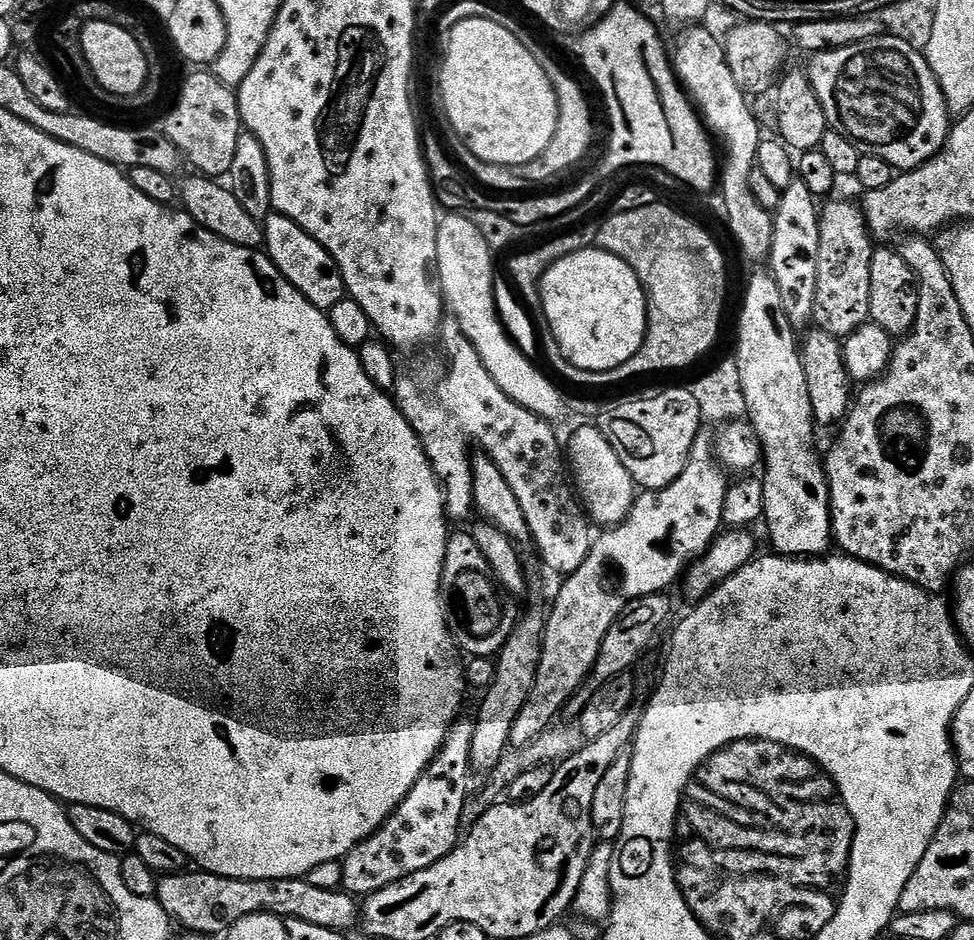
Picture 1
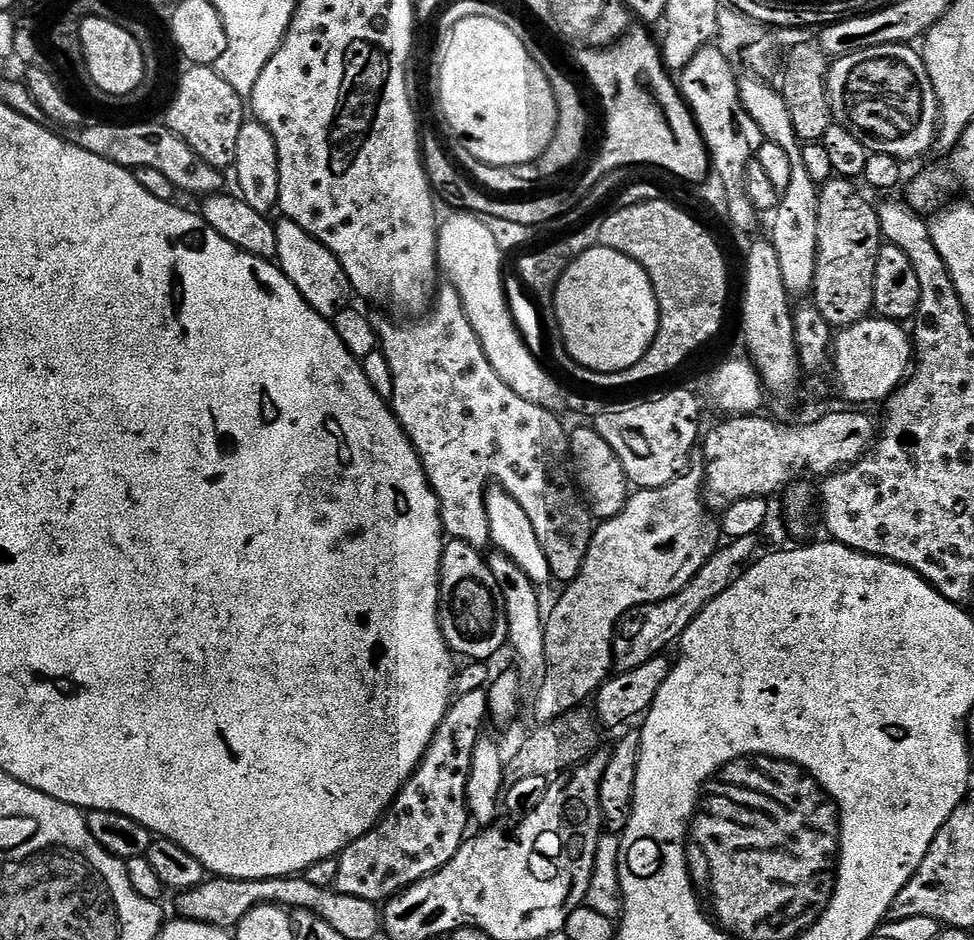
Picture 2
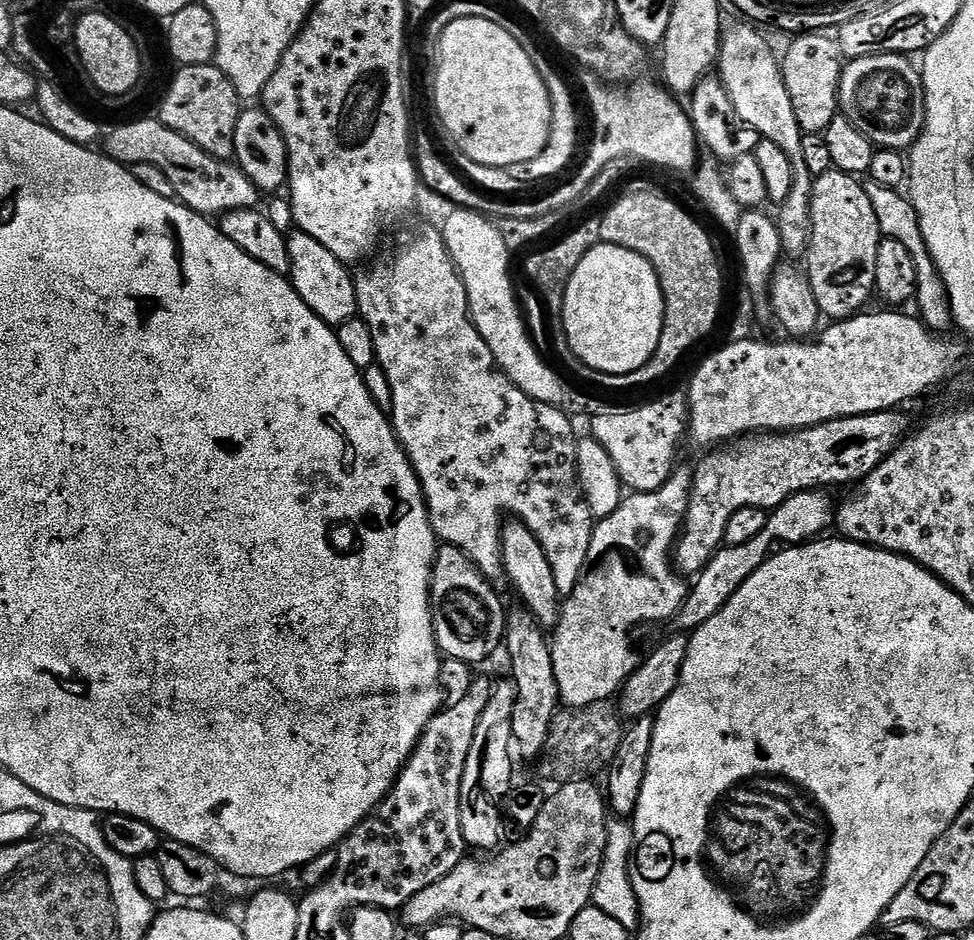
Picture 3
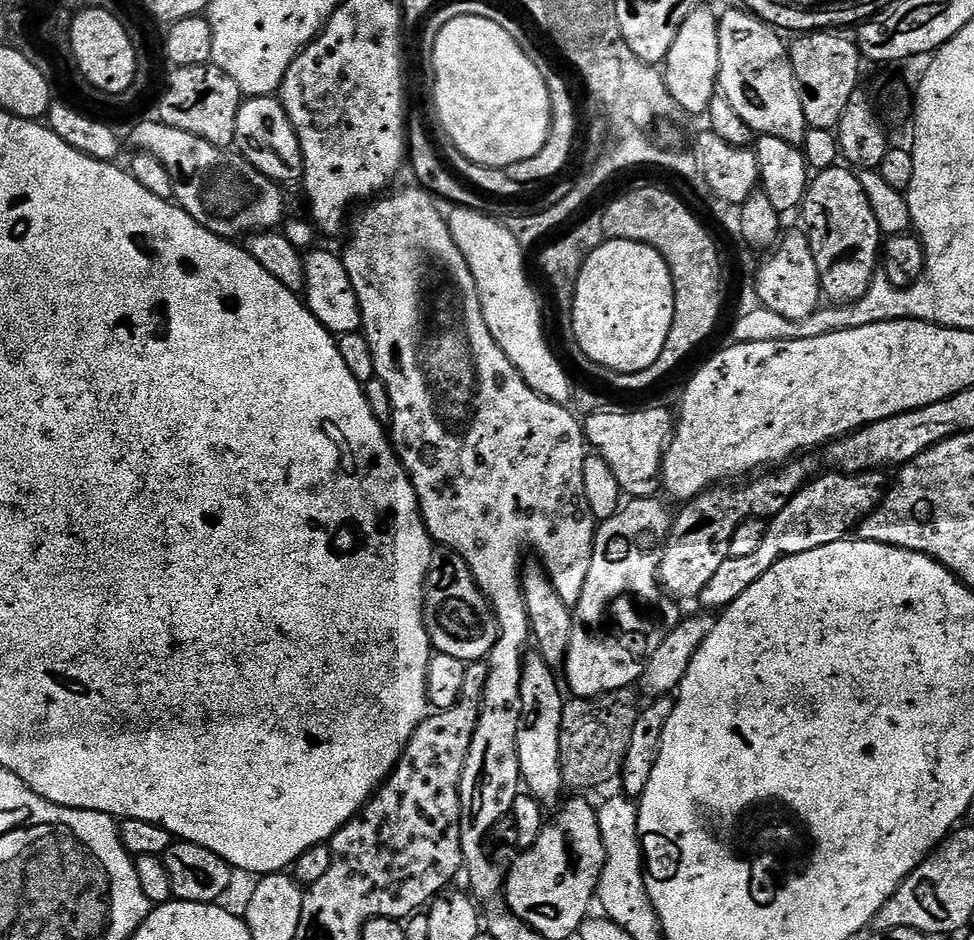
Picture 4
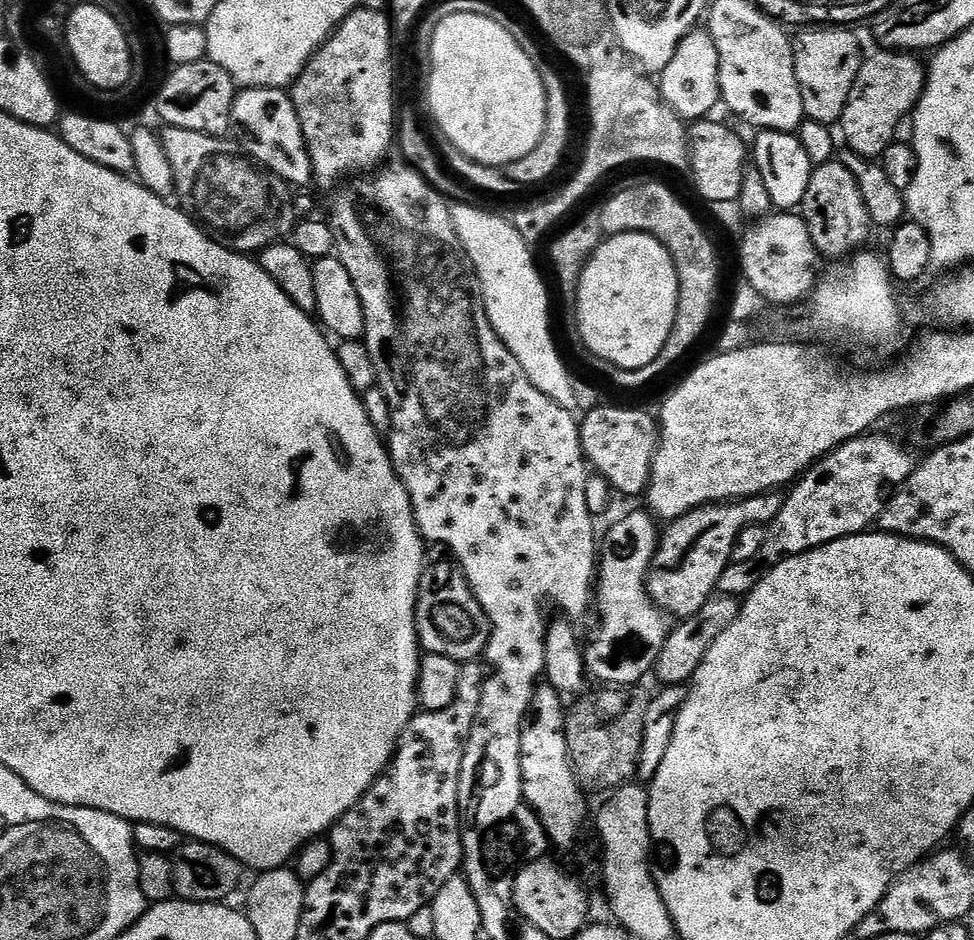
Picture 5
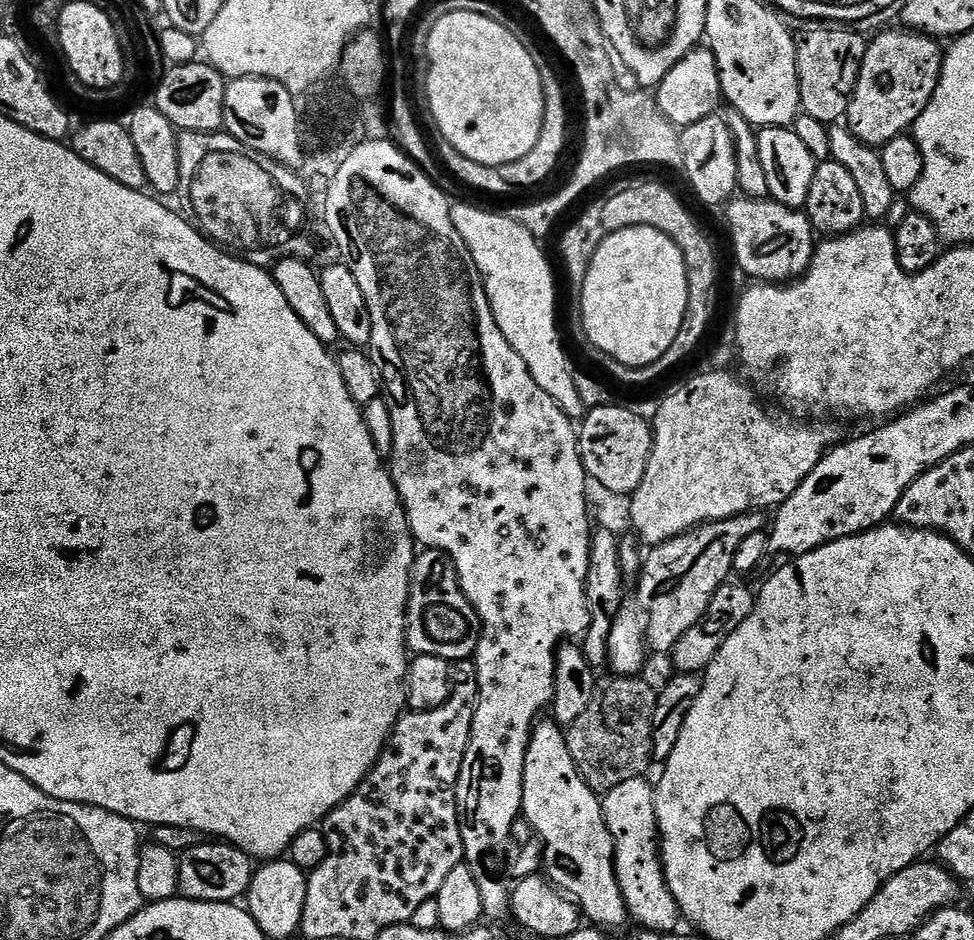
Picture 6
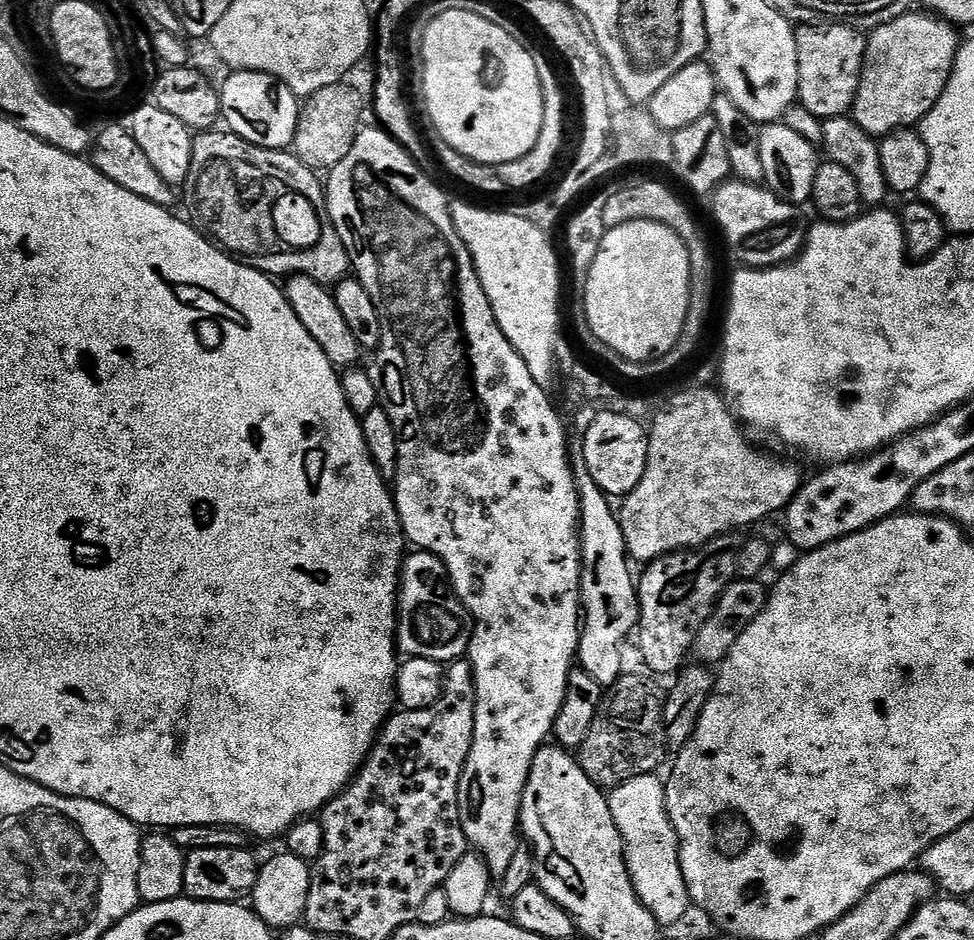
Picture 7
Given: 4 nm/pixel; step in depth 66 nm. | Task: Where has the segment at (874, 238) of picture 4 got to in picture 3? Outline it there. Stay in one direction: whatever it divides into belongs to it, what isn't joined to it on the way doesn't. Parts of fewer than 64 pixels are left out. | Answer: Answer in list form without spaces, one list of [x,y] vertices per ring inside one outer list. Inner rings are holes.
[[[830,169],[812,183],[811,242],[804,268],[821,315],[829,321],[848,320],[862,312],[876,287],[878,246],[884,237],[873,202],[855,176]]]

